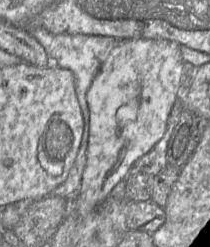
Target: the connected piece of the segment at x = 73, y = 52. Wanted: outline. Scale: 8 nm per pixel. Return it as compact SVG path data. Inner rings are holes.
M42 27L28 29L26 31L42 45L51 59L52 64L60 61L60 63L67 66L67 68L75 69L75 93L84 119L84 128L89 128L89 111L87 108L86 93L118 40L107 36L52 34Z

